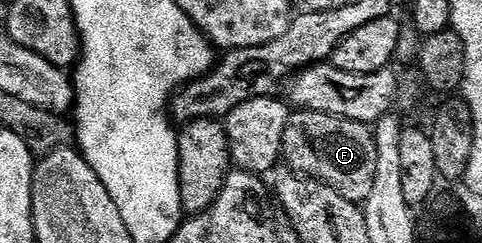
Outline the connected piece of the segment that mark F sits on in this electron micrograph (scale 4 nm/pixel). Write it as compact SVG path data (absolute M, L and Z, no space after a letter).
M296 110L285 129L282 154L290 170L320 179L338 195L354 203L366 203L373 190L373 177L377 173L377 145L375 132L368 124L320 111Z

